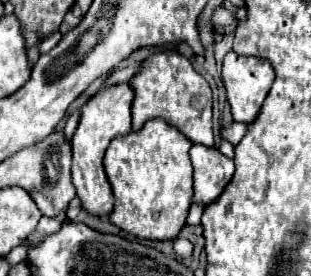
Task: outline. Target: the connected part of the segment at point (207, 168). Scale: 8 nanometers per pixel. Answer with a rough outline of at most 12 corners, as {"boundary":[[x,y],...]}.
{"boundary":[[214,147],[190,149],[192,203],[212,205],[234,177]]}

